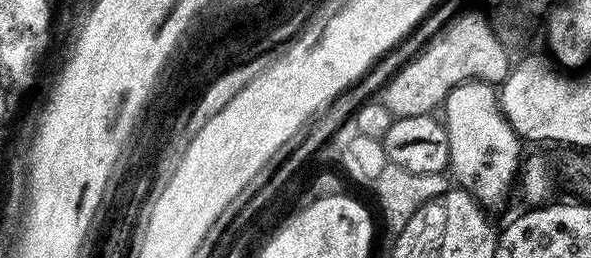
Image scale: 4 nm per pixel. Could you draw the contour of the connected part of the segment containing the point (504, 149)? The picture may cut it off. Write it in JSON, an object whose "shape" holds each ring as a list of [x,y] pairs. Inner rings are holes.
{"shape":[[[472,81],[457,85],[449,93],[449,97],[443,102],[441,119],[447,128],[447,144],[451,150],[449,171],[452,178],[460,182],[462,188],[470,189],[472,194],[482,202],[499,199],[505,196],[513,179],[520,174],[521,158],[519,159],[519,146],[521,140],[509,125],[509,121],[503,115],[503,109],[499,105],[499,97],[496,88],[490,87],[487,81]]]}

